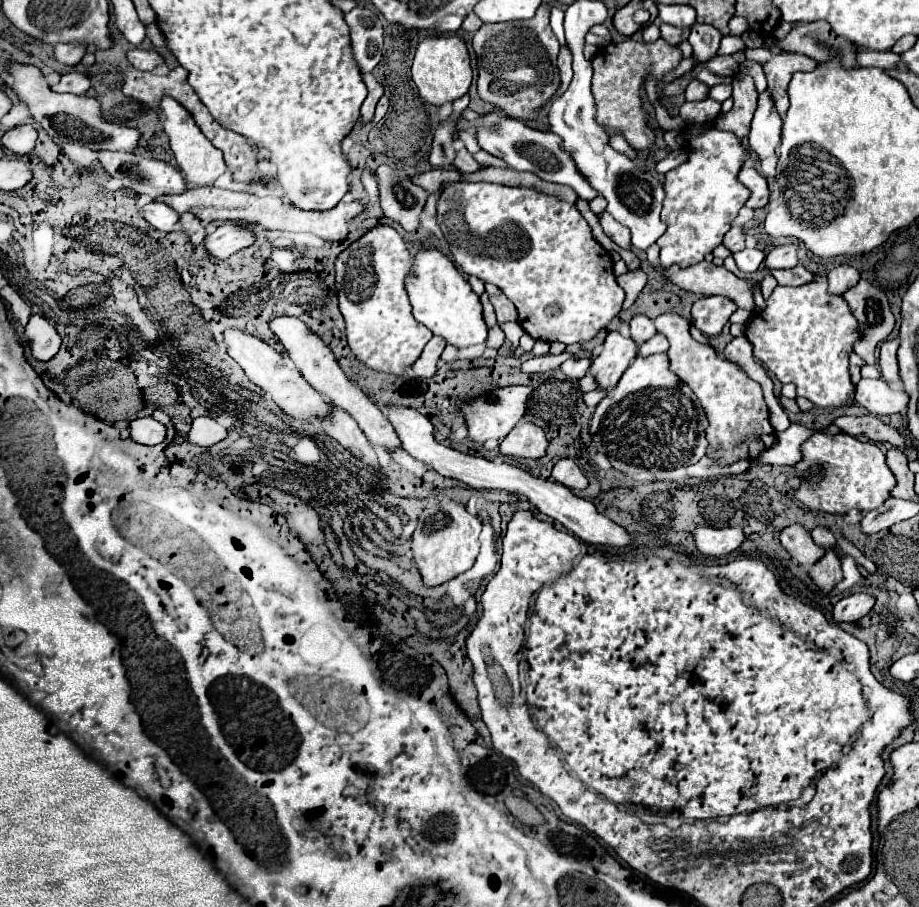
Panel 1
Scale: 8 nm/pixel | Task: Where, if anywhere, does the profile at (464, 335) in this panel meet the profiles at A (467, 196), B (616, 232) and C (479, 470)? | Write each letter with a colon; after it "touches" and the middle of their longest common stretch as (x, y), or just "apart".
A: touches (458, 267)
B: apart
C: apart

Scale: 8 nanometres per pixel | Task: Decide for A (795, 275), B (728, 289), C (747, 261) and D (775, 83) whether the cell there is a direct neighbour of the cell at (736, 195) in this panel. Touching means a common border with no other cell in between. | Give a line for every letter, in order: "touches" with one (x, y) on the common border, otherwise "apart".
A: apart
B: touches (680, 266)
C: apart
D: apart

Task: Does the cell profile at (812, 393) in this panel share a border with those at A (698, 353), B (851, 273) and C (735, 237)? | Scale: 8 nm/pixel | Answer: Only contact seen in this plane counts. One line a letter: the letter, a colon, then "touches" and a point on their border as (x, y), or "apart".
A: apart
B: touches (827, 287)
C: apart

